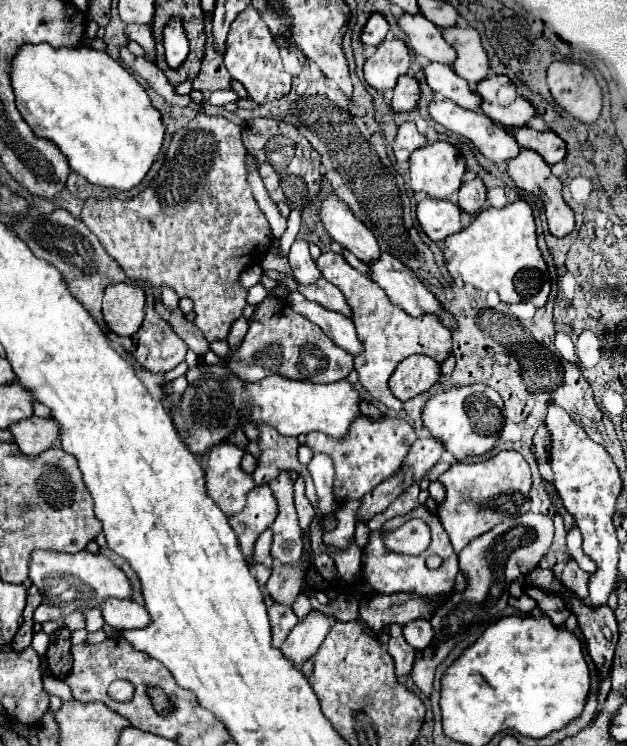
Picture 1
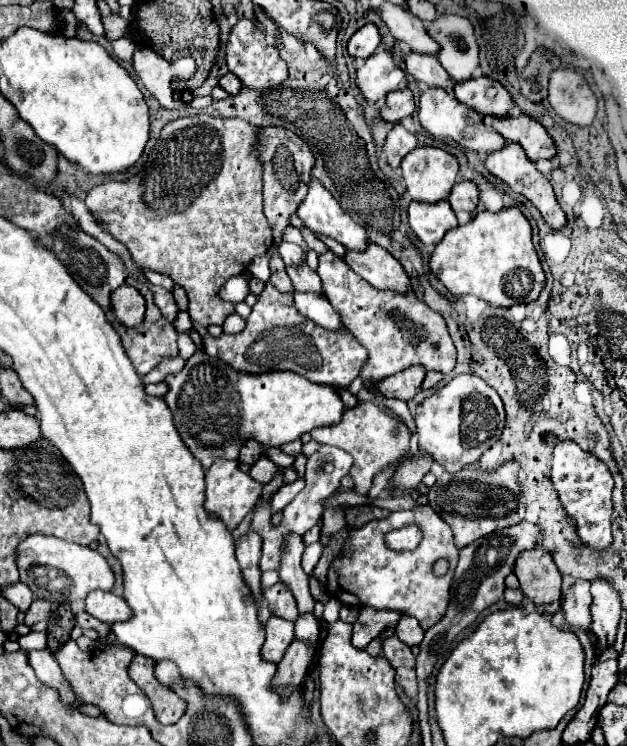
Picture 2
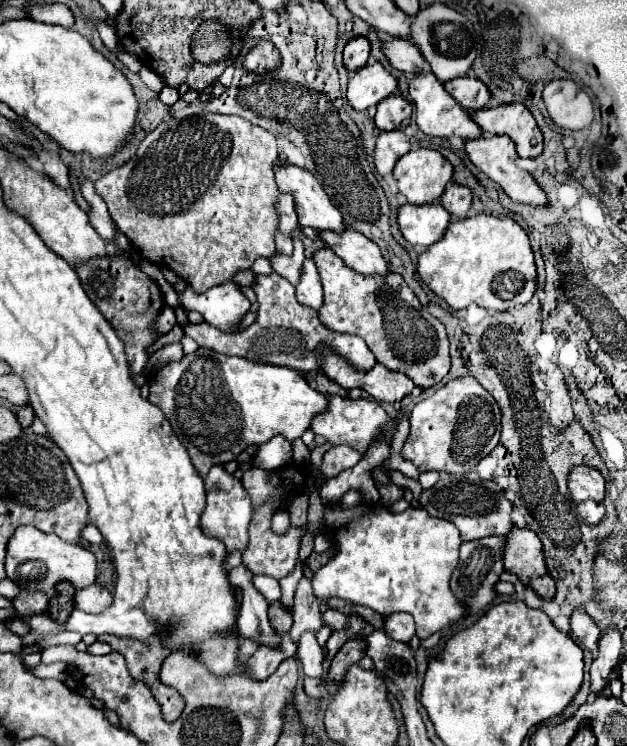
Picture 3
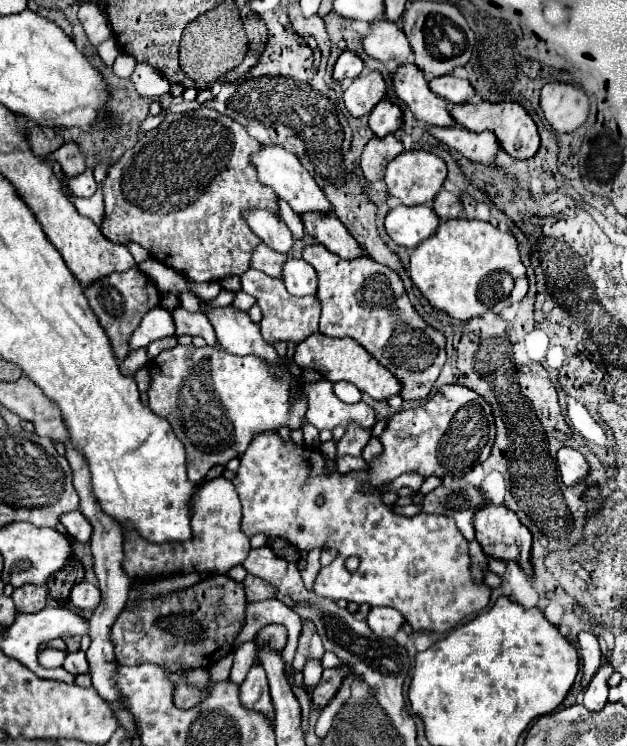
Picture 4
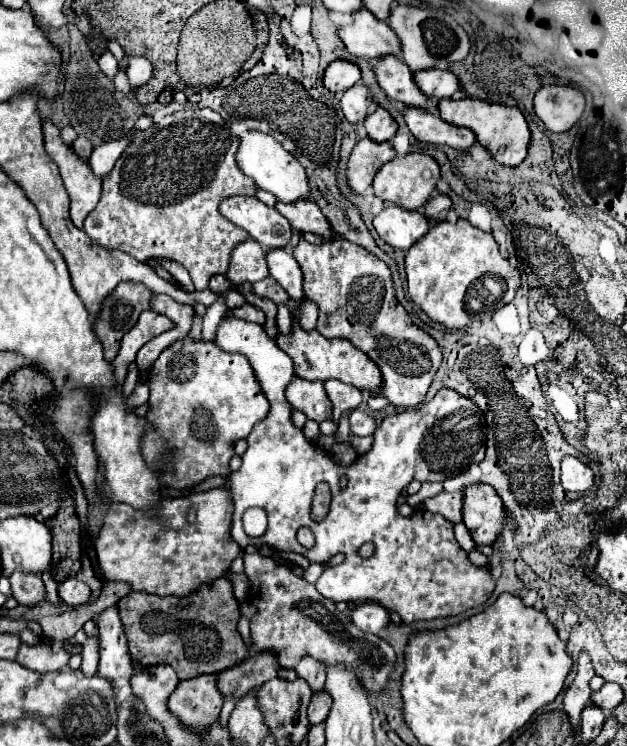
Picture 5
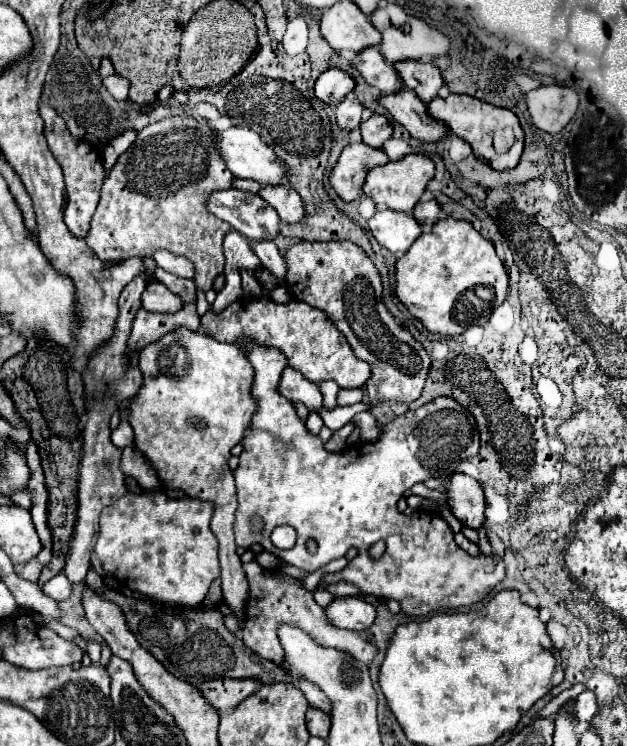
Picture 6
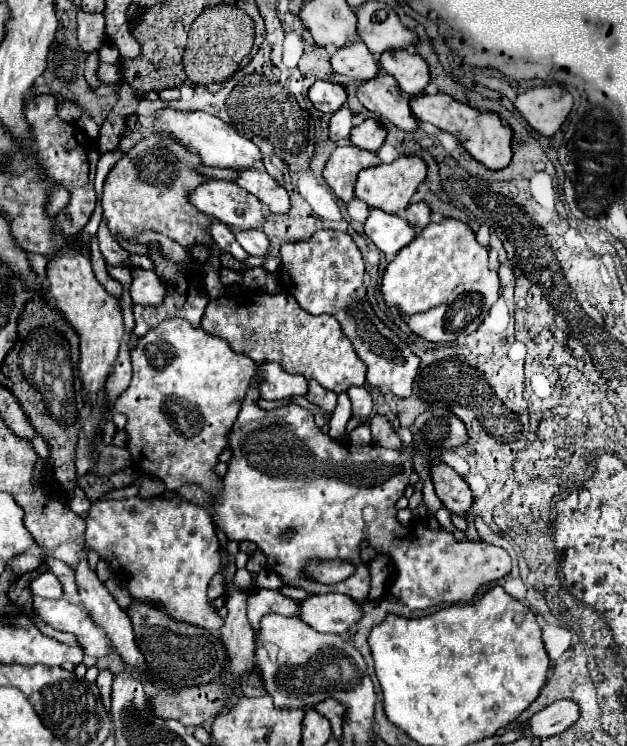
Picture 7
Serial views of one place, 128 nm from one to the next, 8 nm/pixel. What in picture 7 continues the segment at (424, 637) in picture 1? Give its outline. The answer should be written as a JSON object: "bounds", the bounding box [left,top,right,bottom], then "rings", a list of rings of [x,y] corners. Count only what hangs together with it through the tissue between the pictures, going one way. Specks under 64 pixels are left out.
{"bounds":[298,592,362,634],"rings":[[[336,592],[312,594],[300,600],[298,618],[316,632],[342,634],[352,624],[356,624],[360,616],[362,616],[360,606],[344,594],[336,594]]]}

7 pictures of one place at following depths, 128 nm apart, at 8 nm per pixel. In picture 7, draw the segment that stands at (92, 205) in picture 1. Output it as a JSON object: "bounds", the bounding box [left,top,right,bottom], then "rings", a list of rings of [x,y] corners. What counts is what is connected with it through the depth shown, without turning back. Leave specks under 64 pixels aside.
{"bounds":[102,134,220,268],"rings":[[[148,134],[146,138],[142,138],[112,166],[104,182],[102,208],[112,236],[122,234],[128,240],[142,230],[152,228],[176,240],[184,248],[190,248],[194,244],[204,244],[212,248],[210,264],[218,268],[220,250],[208,236],[210,220],[208,216],[192,208],[192,204],[188,204],[188,192],[204,180],[196,172],[198,164],[200,160],[196,154],[190,154],[182,144],[176,144],[176,140],[168,140],[168,136]]]}

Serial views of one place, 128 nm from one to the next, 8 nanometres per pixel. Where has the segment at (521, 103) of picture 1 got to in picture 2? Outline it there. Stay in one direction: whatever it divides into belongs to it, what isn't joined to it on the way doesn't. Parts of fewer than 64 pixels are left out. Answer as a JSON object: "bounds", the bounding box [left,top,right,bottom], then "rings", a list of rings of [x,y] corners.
{"bounds":[454,76,514,116],"rings":[[[478,76],[472,80],[454,84],[454,98],[468,108],[474,108],[478,114],[486,116],[506,116],[508,108],[514,106],[510,94],[504,86],[488,76]]]}

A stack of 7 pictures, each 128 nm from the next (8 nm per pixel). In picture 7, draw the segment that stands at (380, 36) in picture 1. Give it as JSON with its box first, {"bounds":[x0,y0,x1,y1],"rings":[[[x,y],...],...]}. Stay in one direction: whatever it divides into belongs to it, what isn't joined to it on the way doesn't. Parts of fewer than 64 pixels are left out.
{"bounds":[308,80,346,114],"rings":[[[320,80],[310,86],[308,98],[316,110],[320,110],[322,114],[332,114],[346,102],[346,88],[328,80]]]}

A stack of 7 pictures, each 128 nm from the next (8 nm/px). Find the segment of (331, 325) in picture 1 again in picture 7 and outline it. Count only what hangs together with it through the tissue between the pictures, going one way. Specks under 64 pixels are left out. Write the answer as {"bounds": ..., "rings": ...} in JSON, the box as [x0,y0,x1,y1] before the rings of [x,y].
{"bounds":[234,230,268,256],"rings":[[[234,230],[234,236],[250,256],[268,256],[268,236],[262,230]]]}

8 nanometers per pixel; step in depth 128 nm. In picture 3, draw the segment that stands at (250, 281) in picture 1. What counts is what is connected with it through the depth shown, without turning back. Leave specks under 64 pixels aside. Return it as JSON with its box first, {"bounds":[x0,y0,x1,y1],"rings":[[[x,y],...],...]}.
{"bounds":[178,282,250,334],"rings":[[[224,282],[202,294],[196,294],[192,286],[186,286],[178,292],[178,300],[186,310],[200,312],[208,324],[226,334],[240,332],[242,316],[250,310],[250,300],[234,282]]]}

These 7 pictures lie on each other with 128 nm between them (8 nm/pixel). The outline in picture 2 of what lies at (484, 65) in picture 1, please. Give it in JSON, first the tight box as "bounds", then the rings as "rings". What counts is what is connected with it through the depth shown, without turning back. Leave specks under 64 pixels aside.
{"bounds":[424,14,478,82],"rings":[[[440,14],[436,20],[424,22],[424,28],[440,44],[436,58],[448,76],[456,82],[472,78],[472,72],[478,68],[478,42],[472,22],[464,16]]]}

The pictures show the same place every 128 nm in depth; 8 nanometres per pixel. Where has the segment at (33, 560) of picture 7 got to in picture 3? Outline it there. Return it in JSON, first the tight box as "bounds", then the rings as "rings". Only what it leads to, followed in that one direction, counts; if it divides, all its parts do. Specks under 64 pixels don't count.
{"bounds":[12,590,48,616],"rings":[[[22,590],[14,600],[12,600],[14,608],[26,616],[30,614],[40,614],[48,608],[48,596],[44,592],[28,592]]]}

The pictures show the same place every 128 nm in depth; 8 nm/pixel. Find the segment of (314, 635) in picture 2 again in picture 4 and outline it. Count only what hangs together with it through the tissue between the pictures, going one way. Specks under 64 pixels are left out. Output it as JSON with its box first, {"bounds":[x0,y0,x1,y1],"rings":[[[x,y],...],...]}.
{"bounds":[304,664,322,690],"rings":[[[306,664],[306,668],[304,668],[304,686],[308,688],[308,690],[312,690],[312,688],[316,688],[316,684],[318,684],[318,680],[320,680],[320,676],[322,676],[322,664]]]}

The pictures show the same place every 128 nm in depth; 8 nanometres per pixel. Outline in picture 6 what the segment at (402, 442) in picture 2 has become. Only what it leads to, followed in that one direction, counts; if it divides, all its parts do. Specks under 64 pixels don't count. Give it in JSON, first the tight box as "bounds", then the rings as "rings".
{"bounds":[278,368,322,410],"rings":[[[284,368],[280,384],[278,384],[278,392],[288,398],[288,400],[298,400],[304,402],[308,406],[308,410],[316,410],[322,406],[320,400],[320,390],[318,384],[312,384],[310,380],[306,380],[304,376],[300,376],[296,370],[292,368]]]}

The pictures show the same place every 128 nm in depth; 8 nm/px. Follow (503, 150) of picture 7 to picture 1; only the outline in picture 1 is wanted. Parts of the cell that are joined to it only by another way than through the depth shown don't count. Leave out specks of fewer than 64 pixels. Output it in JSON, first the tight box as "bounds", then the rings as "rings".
{"bounds":[504,126,566,164],"rings":[[[528,126],[522,128],[504,128],[506,132],[512,132],[516,142],[522,148],[538,152],[546,164],[556,164],[566,156],[566,144],[554,134],[554,132],[538,132]]]}

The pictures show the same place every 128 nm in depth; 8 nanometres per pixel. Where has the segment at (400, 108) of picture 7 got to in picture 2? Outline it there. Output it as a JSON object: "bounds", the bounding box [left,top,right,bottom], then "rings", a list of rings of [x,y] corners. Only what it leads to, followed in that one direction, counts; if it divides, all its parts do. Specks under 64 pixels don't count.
{"bounds":[484,142,566,230],"rings":[[[506,142],[506,146],[504,146],[502,150],[496,150],[496,152],[492,152],[492,154],[486,156],[484,166],[486,166],[486,170],[488,170],[492,176],[496,176],[498,180],[506,182],[516,194],[522,194],[526,200],[530,200],[530,202],[540,210],[540,214],[544,216],[544,220],[546,220],[546,224],[548,224],[550,228],[560,230],[560,228],[566,224],[566,216],[564,216],[564,212],[560,210],[560,206],[558,206],[558,202],[556,202],[556,196],[554,196],[554,190],[552,190],[550,180],[548,180],[546,176],[542,176],[542,174],[534,168],[534,164],[524,156],[524,150],[520,148],[520,144],[516,144],[516,142]]]}

